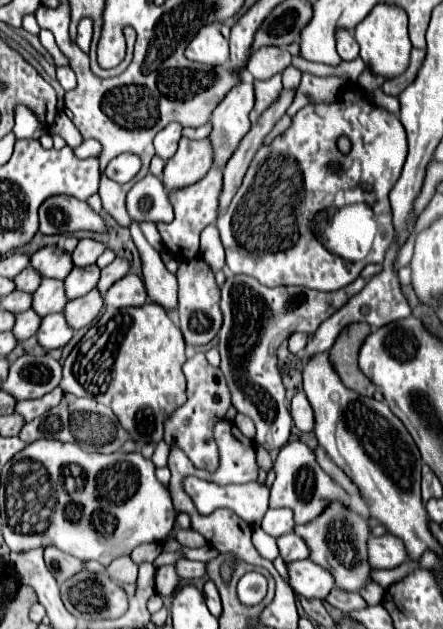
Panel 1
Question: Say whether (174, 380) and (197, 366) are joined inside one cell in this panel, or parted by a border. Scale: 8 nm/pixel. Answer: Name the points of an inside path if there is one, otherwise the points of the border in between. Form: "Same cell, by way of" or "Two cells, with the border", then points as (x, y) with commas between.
Two cells, with the border (164, 441), (165, 422), (168, 420), (168, 417), (171, 417), (185, 404), (187, 399), (187, 383), (183, 374), (183, 366), (188, 356)

